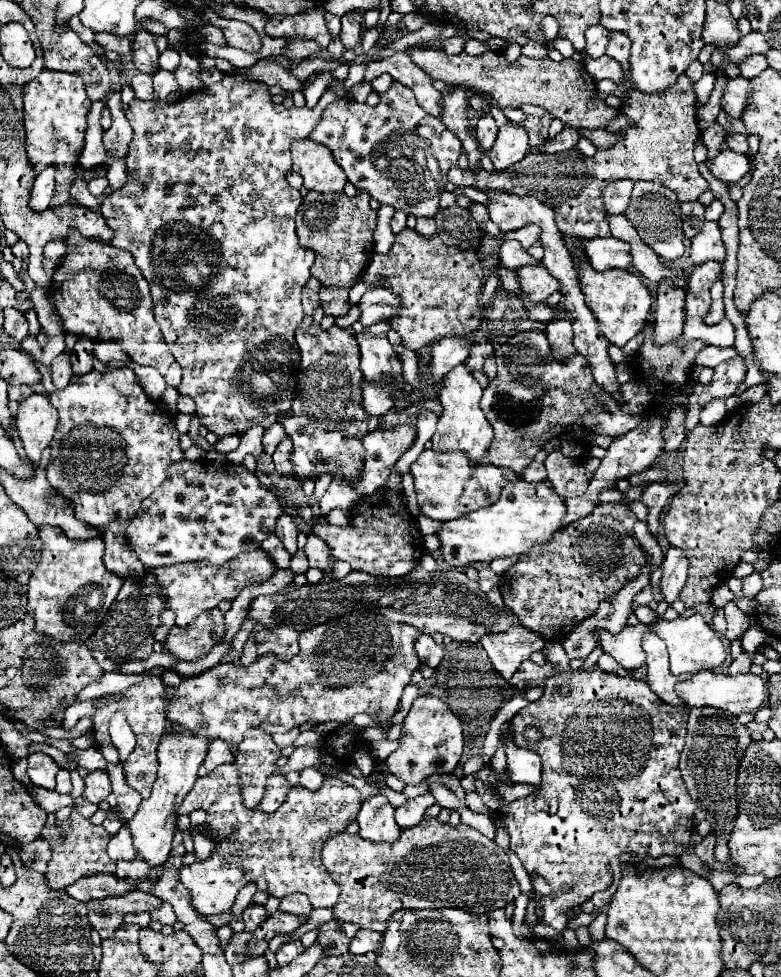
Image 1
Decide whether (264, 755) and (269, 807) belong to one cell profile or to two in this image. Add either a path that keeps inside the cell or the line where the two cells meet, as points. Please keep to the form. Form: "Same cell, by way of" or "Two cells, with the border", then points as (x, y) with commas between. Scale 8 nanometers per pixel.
Two cells, with the border (258, 808), (261, 799), (263, 799), (263, 797), (265, 796), (267, 781), (269, 780), (269, 777), (272, 777), (276, 772), (278, 772)

